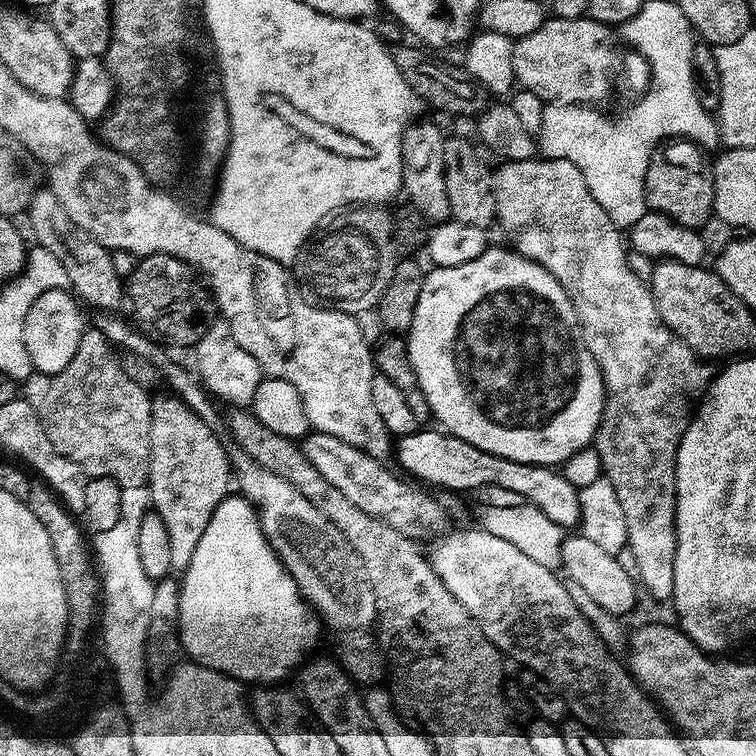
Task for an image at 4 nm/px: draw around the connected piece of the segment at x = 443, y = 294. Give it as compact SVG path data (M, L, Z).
M489 246L477 260L468 263L467 272L468 277L465 278L464 284L447 284L444 280L432 279L424 283L422 294L418 298L418 306L414 310L412 329L406 333L410 362L414 366L414 374L428 403L428 412L436 415L436 420L440 423L436 423L437 425L443 426L452 435L472 443L479 450L518 463L563 466L572 455L589 447L595 441L600 421L604 419L606 403L604 376L600 373L598 362L590 354L588 344L584 340L580 320L576 316L576 307L572 305L572 299L566 294L564 287L542 265L512 250L507 252L504 248Z

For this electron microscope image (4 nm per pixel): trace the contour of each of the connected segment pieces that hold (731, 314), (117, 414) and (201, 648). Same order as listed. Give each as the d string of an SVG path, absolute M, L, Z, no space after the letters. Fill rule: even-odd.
M664 258L655 266L650 279L650 291L656 309L660 315L660 323L664 324L678 340L684 341L689 348L700 356L709 356L716 349L725 349L726 346L741 345L753 335L748 325L749 309L737 301L735 294L716 275L715 271L704 268L695 268L695 263L681 262L679 259Z
M85 330L70 366L53 376L41 372L22 384L22 396L44 425L58 454L70 458L87 477L108 476L121 488L142 488L151 475L152 402L145 385L131 381L108 353L110 343L97 330Z
M239 494L229 495L214 510L211 522L206 526L206 534L202 534L202 539L198 541L198 547L194 550L194 558L190 558L190 566L183 569L180 583L180 644L183 651L188 651L195 663L213 668L216 672L222 672L232 677L237 682L243 682L251 686L272 686L284 676L284 672L295 673L301 667L302 662L309 659L312 647L320 640L322 633L322 621L315 612L312 611L307 600L298 590L294 578L280 564L280 560L274 554L274 550L268 545L268 540L264 536L264 531L260 525L260 517L256 514L256 509L252 504Z

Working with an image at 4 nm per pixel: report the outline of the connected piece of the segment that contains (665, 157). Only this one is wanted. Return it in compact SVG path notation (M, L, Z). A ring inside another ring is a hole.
M672 142L653 152L652 160L646 170L646 178L642 181L642 194L648 199L649 209L668 217L673 223L687 230L702 227L708 219L711 221L714 216L712 210L712 170L709 161L704 161L704 156L705 153L691 142Z

